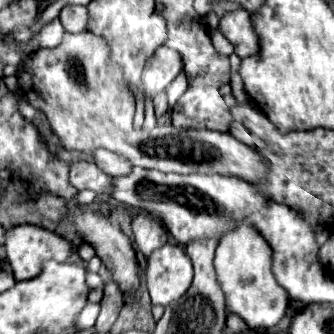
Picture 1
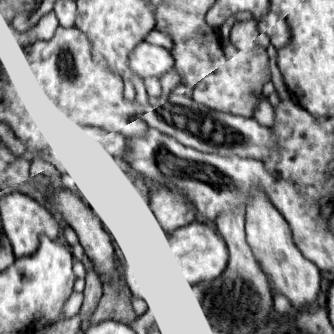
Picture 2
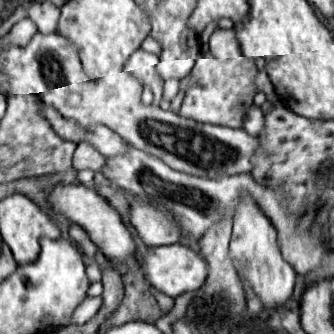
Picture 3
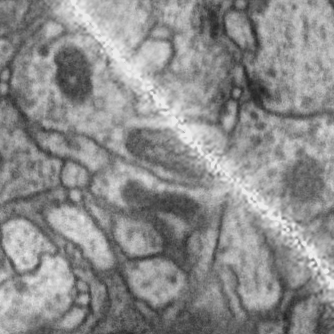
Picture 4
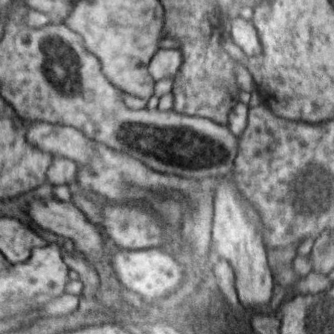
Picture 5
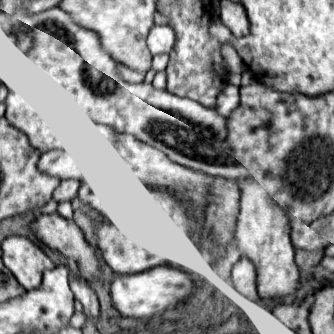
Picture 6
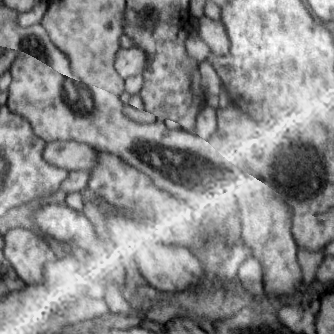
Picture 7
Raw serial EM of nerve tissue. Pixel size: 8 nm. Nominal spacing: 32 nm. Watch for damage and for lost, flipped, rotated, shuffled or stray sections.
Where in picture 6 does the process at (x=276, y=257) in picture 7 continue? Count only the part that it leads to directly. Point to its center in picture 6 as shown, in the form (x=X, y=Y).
(x=264, y=226)

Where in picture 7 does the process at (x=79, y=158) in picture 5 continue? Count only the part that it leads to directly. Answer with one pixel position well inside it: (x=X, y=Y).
(x=71, y=156)

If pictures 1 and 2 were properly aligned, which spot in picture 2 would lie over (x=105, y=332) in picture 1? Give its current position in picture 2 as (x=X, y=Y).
(x=86, y=322)

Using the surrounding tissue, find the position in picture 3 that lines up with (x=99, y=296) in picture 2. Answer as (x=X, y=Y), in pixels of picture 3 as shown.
(x=121, y=298)

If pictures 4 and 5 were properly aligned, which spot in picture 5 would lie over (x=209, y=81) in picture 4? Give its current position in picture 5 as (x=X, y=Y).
(x=219, y=85)

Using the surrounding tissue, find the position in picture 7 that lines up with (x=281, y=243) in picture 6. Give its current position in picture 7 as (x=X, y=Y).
(x=283, y=240)

